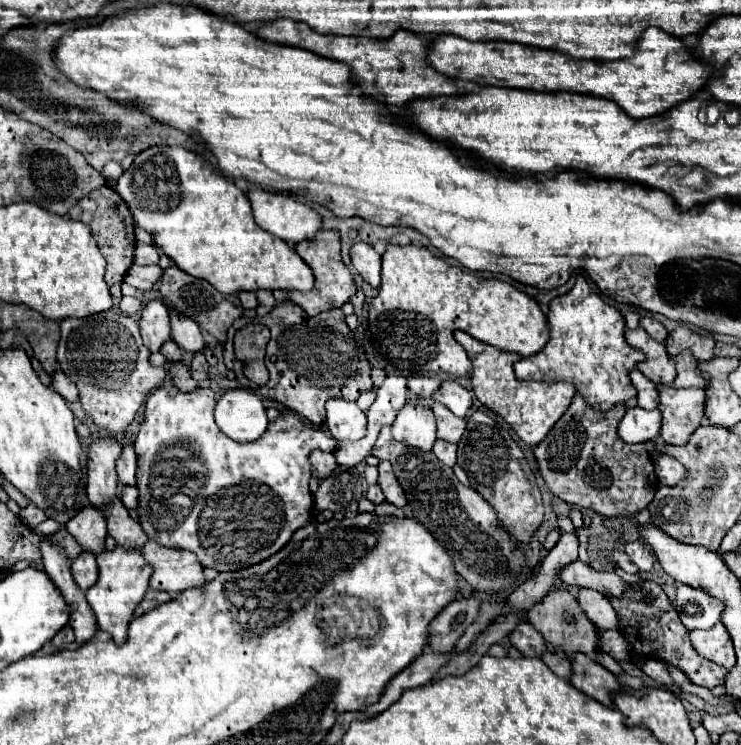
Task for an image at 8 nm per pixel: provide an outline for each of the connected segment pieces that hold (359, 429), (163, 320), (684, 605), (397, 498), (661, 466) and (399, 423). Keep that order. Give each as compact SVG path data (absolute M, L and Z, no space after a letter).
M330 399L326 403L326 427L336 441L358 441L366 433L366 413L356 403Z
M150 301L138 321L144 345L150 353L158 353L160 347L170 341L170 313L162 301Z
M678 585L676 611L688 631L710 629L720 621L724 603L716 597L710 597L704 589L696 589L690 585Z
M380 461L378 465L378 483L382 485L382 491L384 491L384 497L386 501L394 503L396 507L408 507L408 499L406 499L406 493L400 485L400 481L394 477L394 469L392 469L392 463L390 461Z
M652 455L656 475L662 485L678 485L688 477L688 471L684 465L680 465L674 457L668 455Z
M408 403L392 423L392 437L408 447L430 451L436 441L436 419L432 409Z

